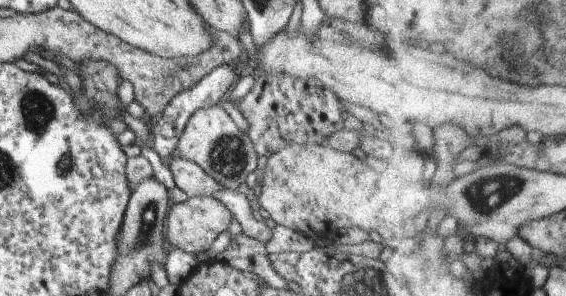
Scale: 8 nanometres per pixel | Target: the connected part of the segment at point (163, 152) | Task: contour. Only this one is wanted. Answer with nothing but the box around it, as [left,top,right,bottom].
[150,65,239,162]

